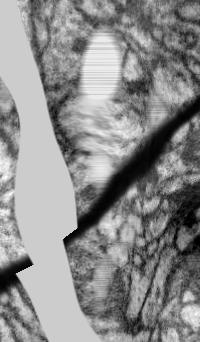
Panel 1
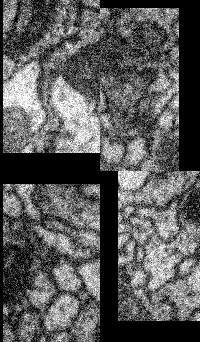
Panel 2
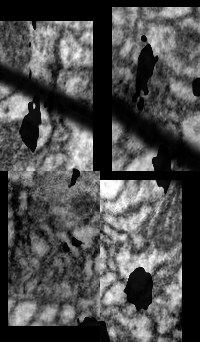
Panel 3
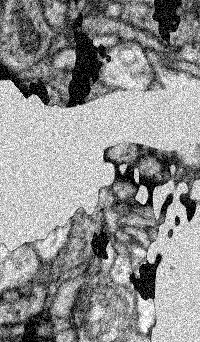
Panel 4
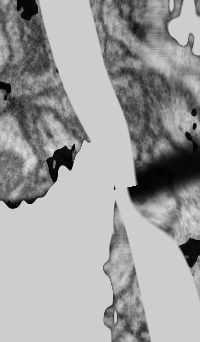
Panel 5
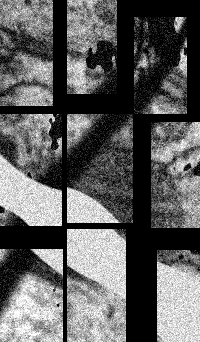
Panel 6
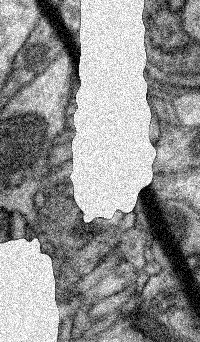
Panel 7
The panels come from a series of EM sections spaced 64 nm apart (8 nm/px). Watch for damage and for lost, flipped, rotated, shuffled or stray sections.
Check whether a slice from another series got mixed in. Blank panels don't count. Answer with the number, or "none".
6

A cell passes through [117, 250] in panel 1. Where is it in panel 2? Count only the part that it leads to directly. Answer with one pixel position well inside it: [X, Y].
[128, 253]

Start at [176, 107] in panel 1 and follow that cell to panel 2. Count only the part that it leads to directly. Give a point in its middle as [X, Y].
[65, 273]

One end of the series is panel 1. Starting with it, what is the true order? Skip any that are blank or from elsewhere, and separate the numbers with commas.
1, 4, 5, 2, 3, 7

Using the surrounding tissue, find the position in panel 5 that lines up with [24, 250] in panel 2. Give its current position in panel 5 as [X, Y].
[150, 88]

